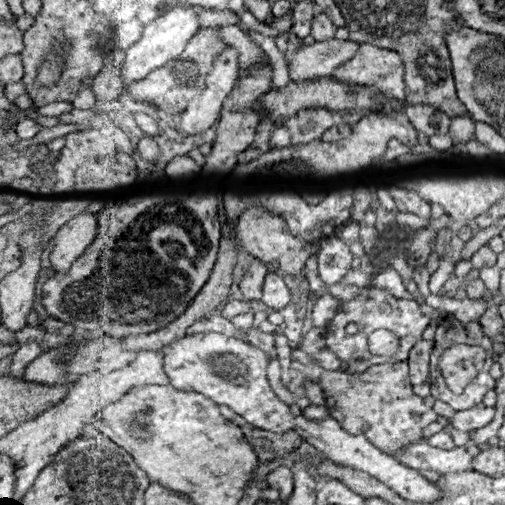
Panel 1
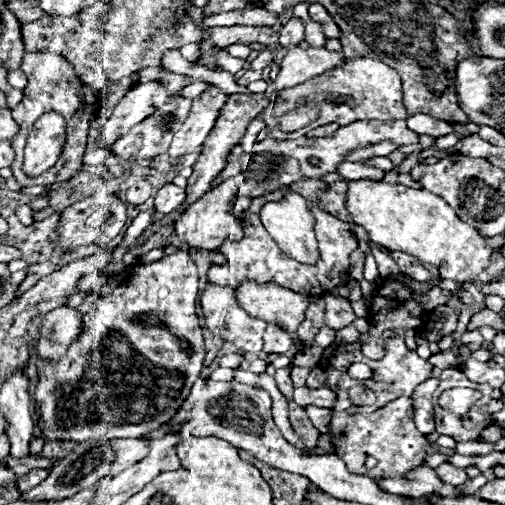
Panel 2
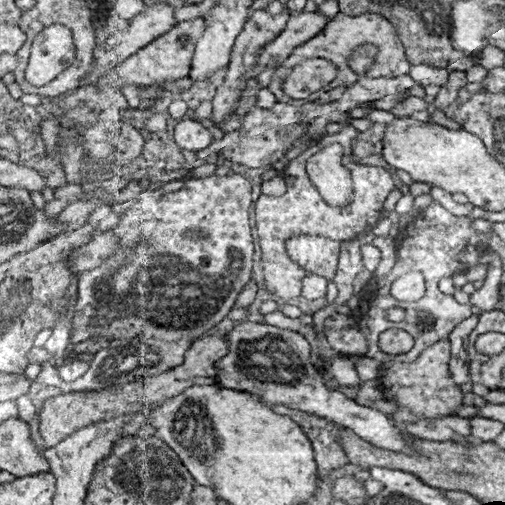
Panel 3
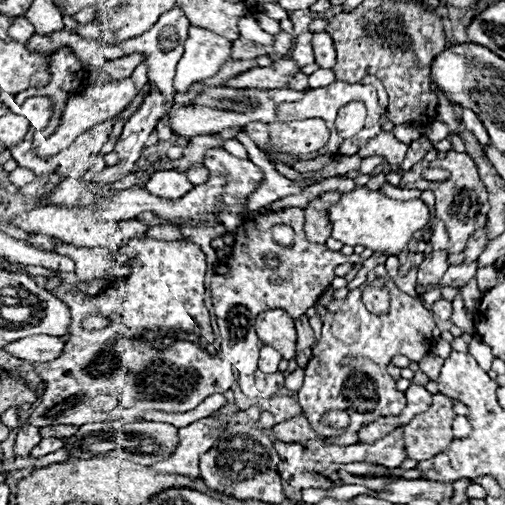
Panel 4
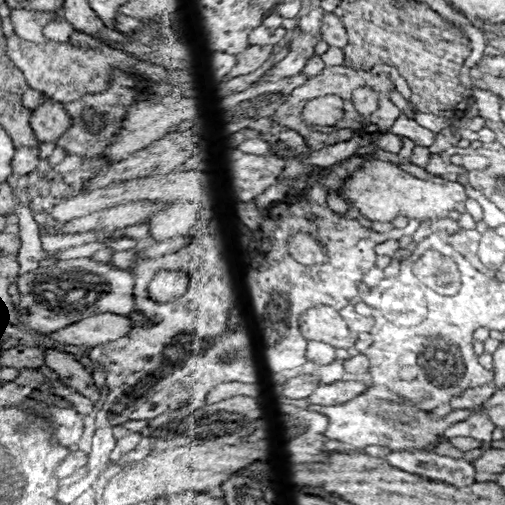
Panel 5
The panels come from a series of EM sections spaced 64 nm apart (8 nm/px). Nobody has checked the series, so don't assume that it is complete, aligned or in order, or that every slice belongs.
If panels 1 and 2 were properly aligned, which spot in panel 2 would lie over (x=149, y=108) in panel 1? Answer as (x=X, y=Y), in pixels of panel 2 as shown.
(x=136, y=154)

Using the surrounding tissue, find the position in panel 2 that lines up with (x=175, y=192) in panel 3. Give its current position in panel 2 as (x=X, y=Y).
(x=126, y=278)

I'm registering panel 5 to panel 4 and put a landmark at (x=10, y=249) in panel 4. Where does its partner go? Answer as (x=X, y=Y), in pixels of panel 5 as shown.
(x=62, y=235)

